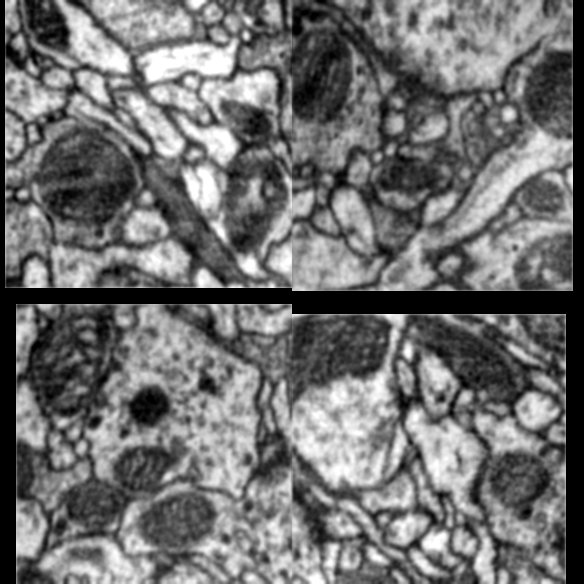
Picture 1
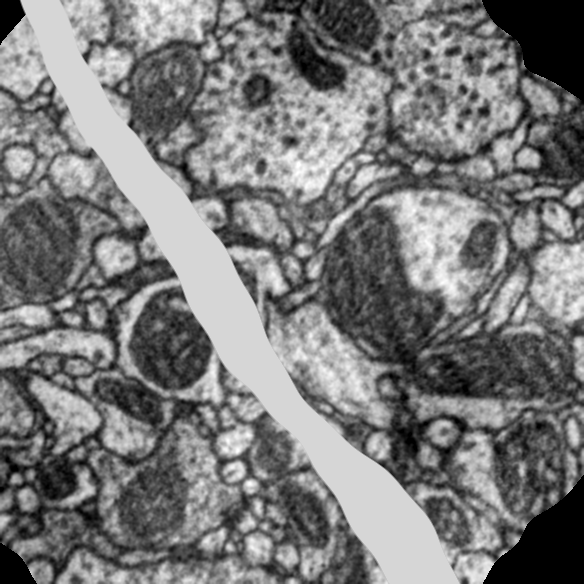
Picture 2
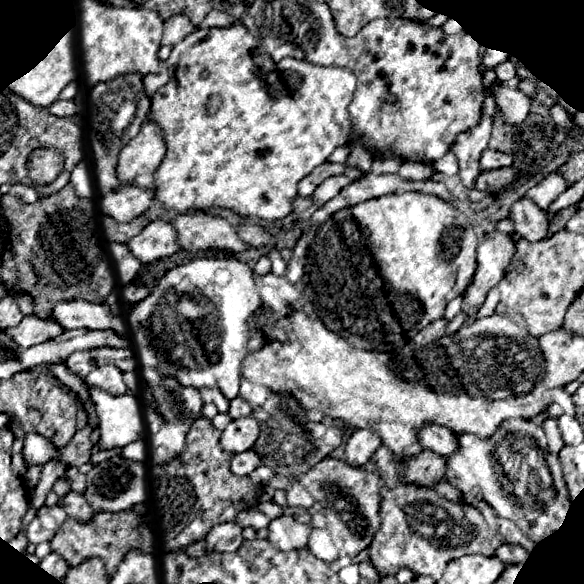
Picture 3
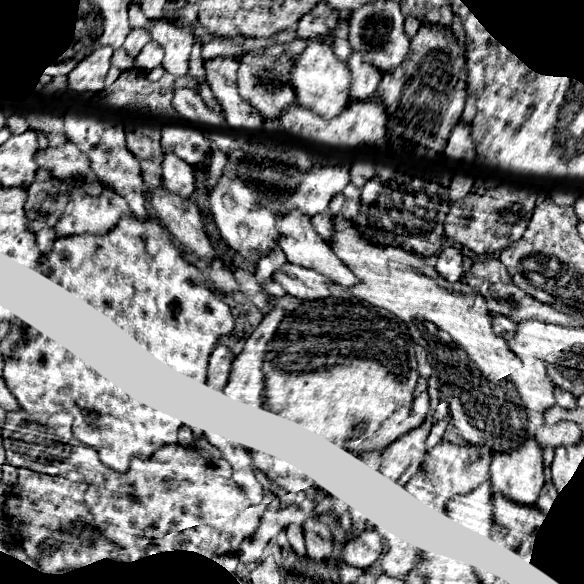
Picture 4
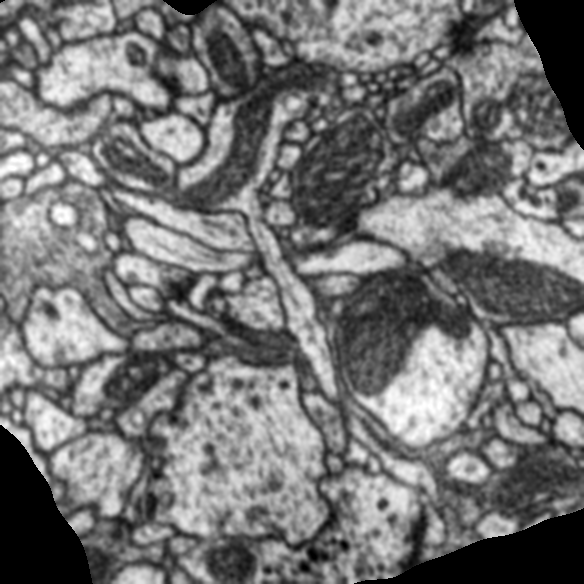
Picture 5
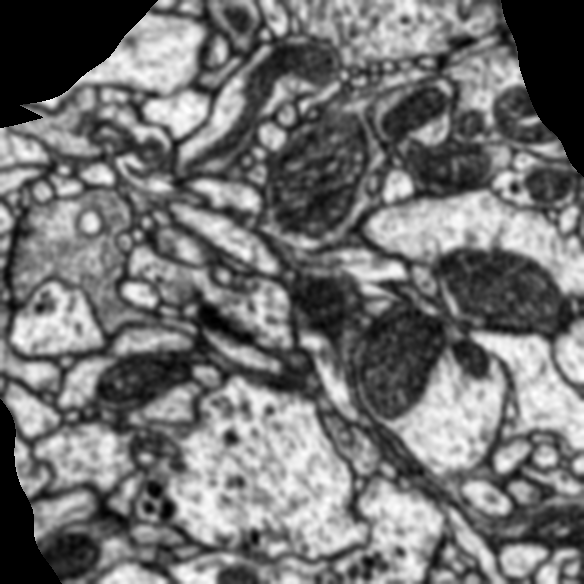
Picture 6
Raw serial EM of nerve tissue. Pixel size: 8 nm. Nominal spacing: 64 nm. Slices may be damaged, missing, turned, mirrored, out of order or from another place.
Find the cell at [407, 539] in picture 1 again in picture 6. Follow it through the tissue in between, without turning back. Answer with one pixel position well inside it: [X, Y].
[545, 457]

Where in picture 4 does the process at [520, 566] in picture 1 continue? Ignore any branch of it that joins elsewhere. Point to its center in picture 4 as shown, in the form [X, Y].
[447, 471]

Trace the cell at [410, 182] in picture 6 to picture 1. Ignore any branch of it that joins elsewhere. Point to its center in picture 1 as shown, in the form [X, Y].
[438, 207]

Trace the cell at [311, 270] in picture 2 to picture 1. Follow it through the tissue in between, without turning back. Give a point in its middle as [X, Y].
[216, 196]

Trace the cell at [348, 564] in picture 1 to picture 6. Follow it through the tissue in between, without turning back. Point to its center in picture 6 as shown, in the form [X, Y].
[487, 497]

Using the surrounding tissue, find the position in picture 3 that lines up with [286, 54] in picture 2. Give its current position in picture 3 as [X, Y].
[234, 69]

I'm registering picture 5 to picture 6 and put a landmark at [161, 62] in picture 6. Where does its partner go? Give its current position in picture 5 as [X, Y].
[160, 83]

